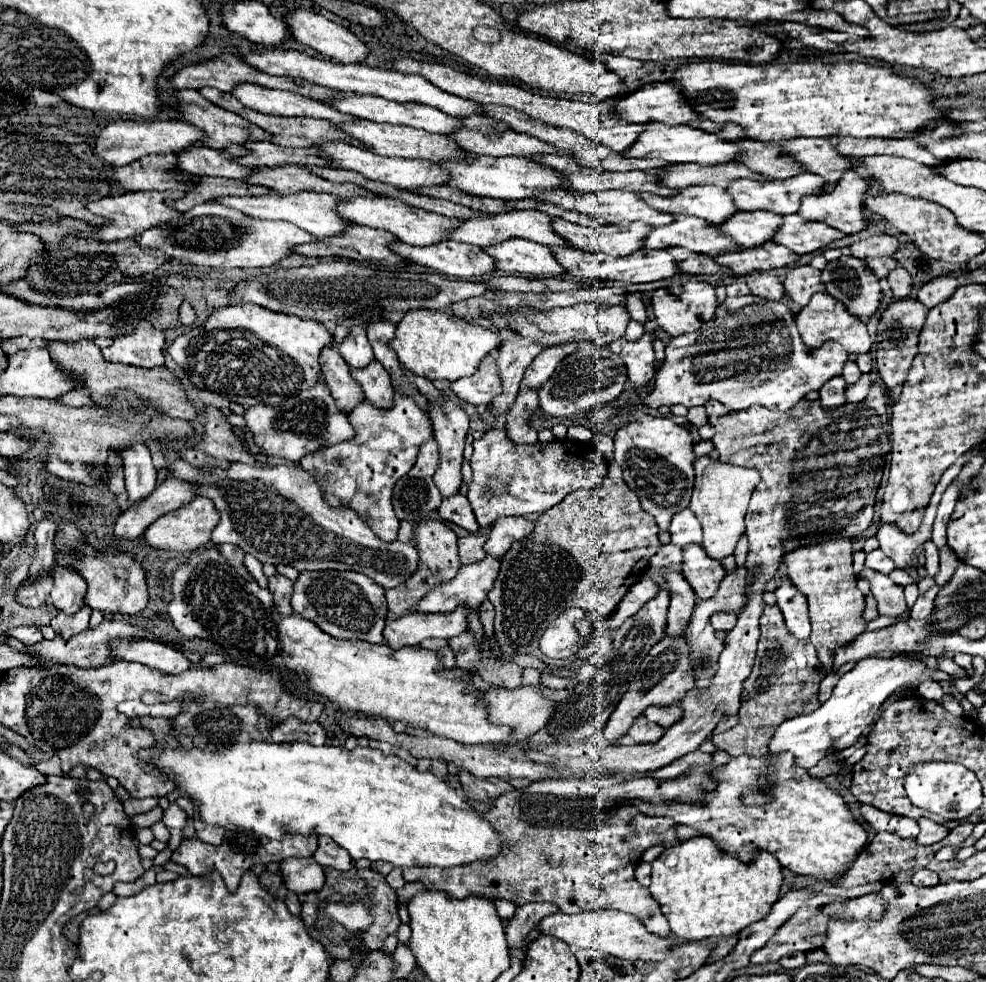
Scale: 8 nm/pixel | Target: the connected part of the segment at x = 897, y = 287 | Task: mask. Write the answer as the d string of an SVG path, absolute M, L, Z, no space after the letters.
M897 267L895 271L891 271L887 281L891 285L891 291L893 291L895 299L907 299L911 295L913 279L911 279L911 275L903 267Z

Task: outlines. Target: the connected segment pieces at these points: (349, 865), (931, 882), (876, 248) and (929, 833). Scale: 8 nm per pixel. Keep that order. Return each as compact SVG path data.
M319 837L319 847L317 847L313 859L319 865L331 867L337 871L349 871L355 867L355 861L349 857L349 853L345 853L345 849L341 849L339 845L333 845L333 841L329 841L329 837Z
M921 869L921 873L913 875L911 883L917 887L935 887L935 885L939 885L939 877L937 877L937 873L929 873L929 869Z
M873 235L865 241L859 241L849 247L853 257L869 259L869 257L893 257L899 249L899 241L891 235Z
M925 817L919 819L919 827L921 827L921 833L919 833L917 841L921 845L933 845L933 843L945 839L949 835L949 831L951 831L949 827L941 825L941 823L935 823L931 819L925 819Z

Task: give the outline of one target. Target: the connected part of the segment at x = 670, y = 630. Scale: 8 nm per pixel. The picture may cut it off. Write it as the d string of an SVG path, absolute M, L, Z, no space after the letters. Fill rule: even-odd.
M665 571L665 579L671 585L671 605L669 605L669 619L667 619L667 635L679 637L683 635L685 627L689 625L695 599L697 595L689 589L689 583L681 573Z

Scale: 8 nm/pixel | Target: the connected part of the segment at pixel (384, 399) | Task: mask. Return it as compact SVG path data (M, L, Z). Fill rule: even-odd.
M373 361L365 369L351 369L353 377L361 383L365 391L365 399L375 405L377 409L389 409L393 407L393 387L391 377L383 369L379 361Z

